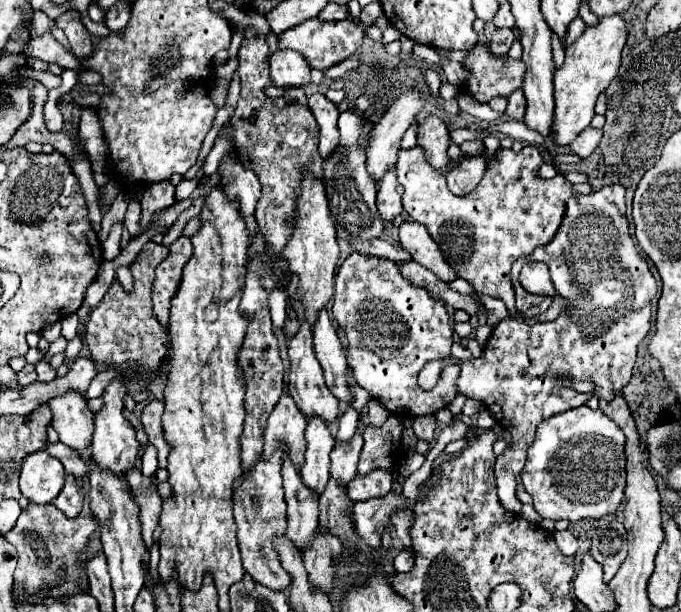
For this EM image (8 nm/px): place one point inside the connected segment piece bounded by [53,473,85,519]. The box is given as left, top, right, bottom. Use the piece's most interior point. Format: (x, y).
(70, 501)

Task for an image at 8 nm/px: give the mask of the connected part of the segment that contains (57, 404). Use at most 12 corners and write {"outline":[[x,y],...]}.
{"outline":[[79,393],[49,401],[53,429],[73,451],[91,445],[93,413]]}

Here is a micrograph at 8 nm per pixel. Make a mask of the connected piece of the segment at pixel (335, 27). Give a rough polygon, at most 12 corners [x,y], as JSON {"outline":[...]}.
{"outline":[[309,19],[279,35],[313,69],[351,57],[365,23]]}

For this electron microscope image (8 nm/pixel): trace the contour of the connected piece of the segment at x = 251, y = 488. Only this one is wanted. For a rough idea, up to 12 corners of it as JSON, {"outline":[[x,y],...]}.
{"outline":[[277,447],[235,481],[243,569],[287,591],[273,539],[287,529]]}

